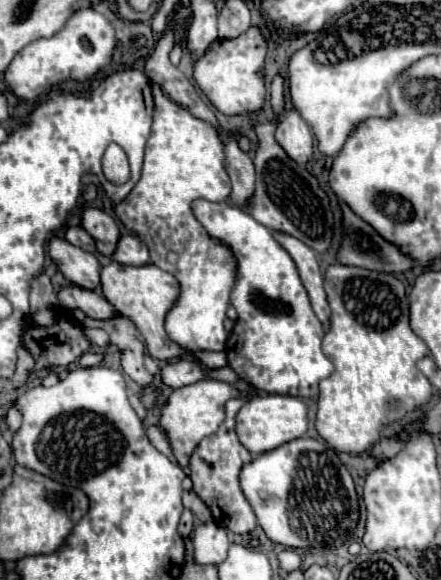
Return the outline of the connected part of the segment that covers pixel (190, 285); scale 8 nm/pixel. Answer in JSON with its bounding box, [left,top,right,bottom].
[115,86,237,352]

